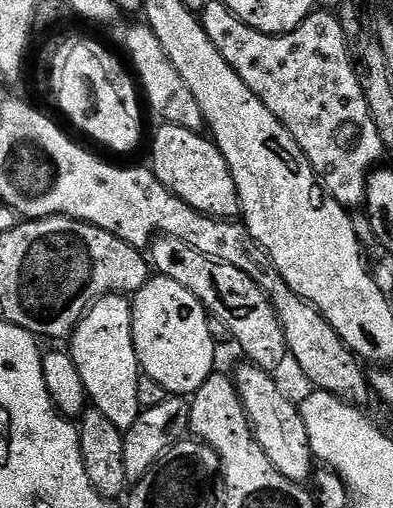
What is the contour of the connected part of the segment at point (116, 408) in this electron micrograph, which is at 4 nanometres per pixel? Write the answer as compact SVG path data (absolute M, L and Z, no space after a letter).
M106 294L94 302L81 318L81 323L73 329L67 342L67 352L75 360L75 368L79 368L79 376L83 376L88 401L99 412L103 412L103 416L107 416L115 428L122 432L129 430L143 409L139 404L142 371L137 365L133 343L133 308L130 299L119 294Z

